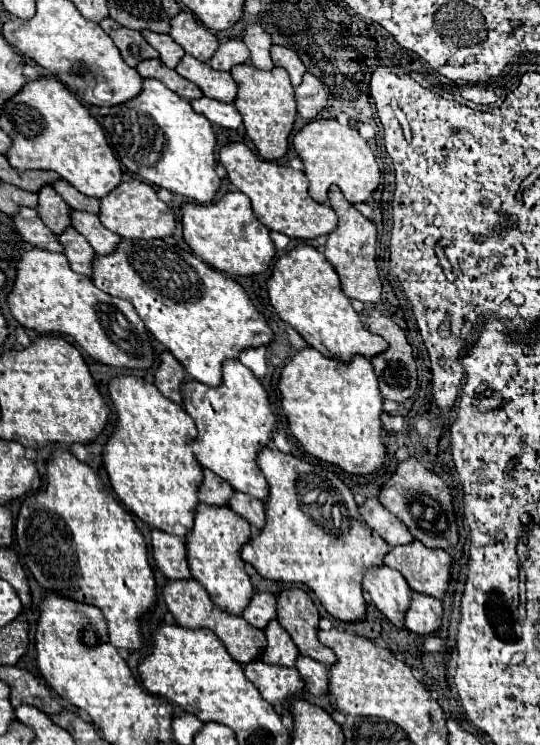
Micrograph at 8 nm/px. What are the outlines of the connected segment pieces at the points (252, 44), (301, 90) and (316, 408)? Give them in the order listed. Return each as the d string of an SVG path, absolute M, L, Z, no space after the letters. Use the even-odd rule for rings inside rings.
M248 25L244 31L242 41L246 43L246 47L252 53L252 63L258 69L270 71L274 67L272 59L270 59L270 47L272 47L272 37L260 27L260 25Z
M306 73L302 85L296 87L296 103L298 103L298 113L306 121L312 121L326 107L328 91L312 73Z
M306 345L282 369L278 387L282 391L282 409L288 417L290 429L312 457L324 463L338 465L342 471L352 475L372 475L384 465L384 459L388 455L386 445L382 441L382 421L380 421L380 415L384 413L382 409L384 399L378 389L374 367L366 357L356 357L352 365L340 365L340 361L324 357L320 351Z

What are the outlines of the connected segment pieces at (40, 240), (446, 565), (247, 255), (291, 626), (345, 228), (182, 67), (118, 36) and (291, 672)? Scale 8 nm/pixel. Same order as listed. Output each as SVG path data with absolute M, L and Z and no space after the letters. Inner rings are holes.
M22 207L20 213L14 217L14 223L22 239L28 241L32 247L46 249L52 253L64 253L64 247L60 245L58 237L42 223L40 215L34 209Z
M420 541L392 547L386 565L402 573L412 591L444 599L452 579L452 557L446 551L428 549Z
M226 193L218 203L212 205L184 205L182 207L184 241L190 245L196 257L228 275L258 275L270 269L276 247L270 239L270 231L254 217L250 199L240 193Z
M294 587L278 595L278 623L288 631L300 655L312 657L324 665L334 665L334 651L318 641L318 621L320 613L306 591Z
M332 185L328 195L330 195L330 207L338 215L338 229L328 235L324 255L332 263L336 273L340 275L342 291L350 299L358 299L366 305L378 303L380 293L382 293L382 283L380 283L378 269L376 269L376 237L378 237L376 225L368 221L352 203L348 203L336 185Z
M184 55L184 61L180 61L180 65L176 67L176 71L184 79L198 85L206 97L222 103L234 103L238 87L230 73L214 71L208 63L196 61L194 57L186 57L186 55Z
M110 17L104 19L100 23L100 27L110 35L110 39L114 41L114 45L120 49L122 59L130 67L136 67L140 61L156 59L158 57L158 51L152 45L146 43L146 39L142 37L140 31L132 31L128 27L122 27L116 21L112 21Z
M254 661L252 665L244 665L244 673L270 705L282 705L292 695L304 691L304 681L296 667L284 669L264 661Z

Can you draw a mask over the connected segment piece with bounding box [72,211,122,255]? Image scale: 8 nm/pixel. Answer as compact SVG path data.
M72 211L72 227L78 229L78 233L82 233L86 241L94 247L94 251L100 255L110 255L112 251L118 249L118 243L122 241L122 237L116 237L116 233L108 231L100 223L98 215L92 215L92 213Z

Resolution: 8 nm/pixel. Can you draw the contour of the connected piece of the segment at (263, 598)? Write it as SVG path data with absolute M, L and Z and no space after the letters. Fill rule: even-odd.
M256 593L242 617L252 627L266 629L266 625L276 619L276 597L272 593Z

